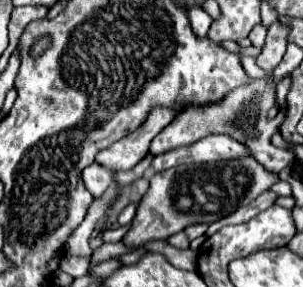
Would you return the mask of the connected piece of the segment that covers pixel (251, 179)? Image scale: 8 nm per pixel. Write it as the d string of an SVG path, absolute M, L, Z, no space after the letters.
M252 157L204 165L178 165L160 171L150 179L148 197L142 197L136 217L132 219L128 233L122 237L122 243L126 247L136 249L146 245L148 241L168 239L170 235L180 233L188 225L210 225L220 217L234 213L238 207L248 205L276 181L278 175L264 171L264 167L256 163Z

